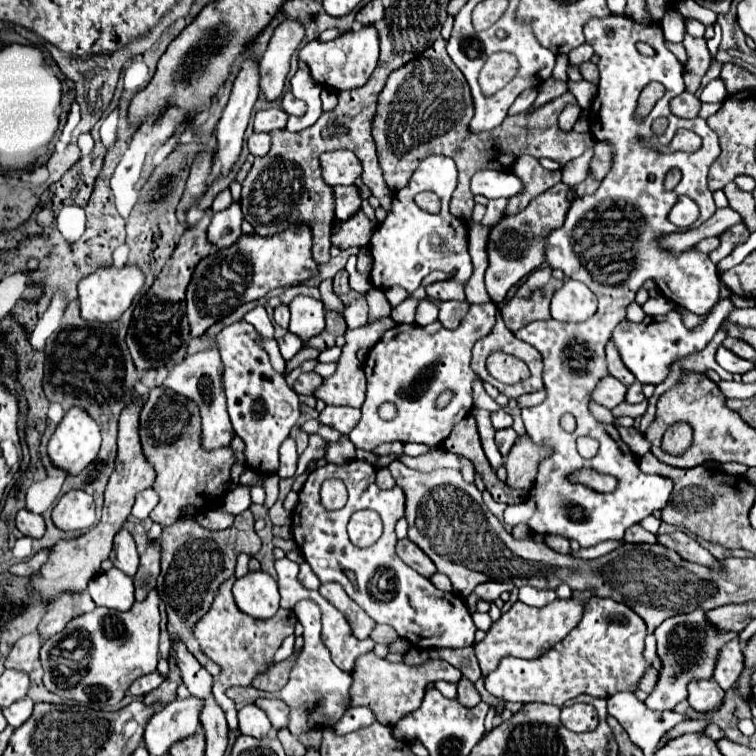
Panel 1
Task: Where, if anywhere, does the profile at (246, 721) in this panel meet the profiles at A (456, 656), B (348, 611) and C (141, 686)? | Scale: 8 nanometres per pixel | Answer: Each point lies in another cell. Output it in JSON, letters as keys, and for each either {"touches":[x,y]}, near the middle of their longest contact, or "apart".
{"A":"apart","B":"apart","C":"apart"}

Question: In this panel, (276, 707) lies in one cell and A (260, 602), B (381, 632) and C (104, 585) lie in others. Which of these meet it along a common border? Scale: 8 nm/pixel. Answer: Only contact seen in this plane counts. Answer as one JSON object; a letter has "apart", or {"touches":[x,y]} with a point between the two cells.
{"A":"apart","B":"apart","C":"apart"}

